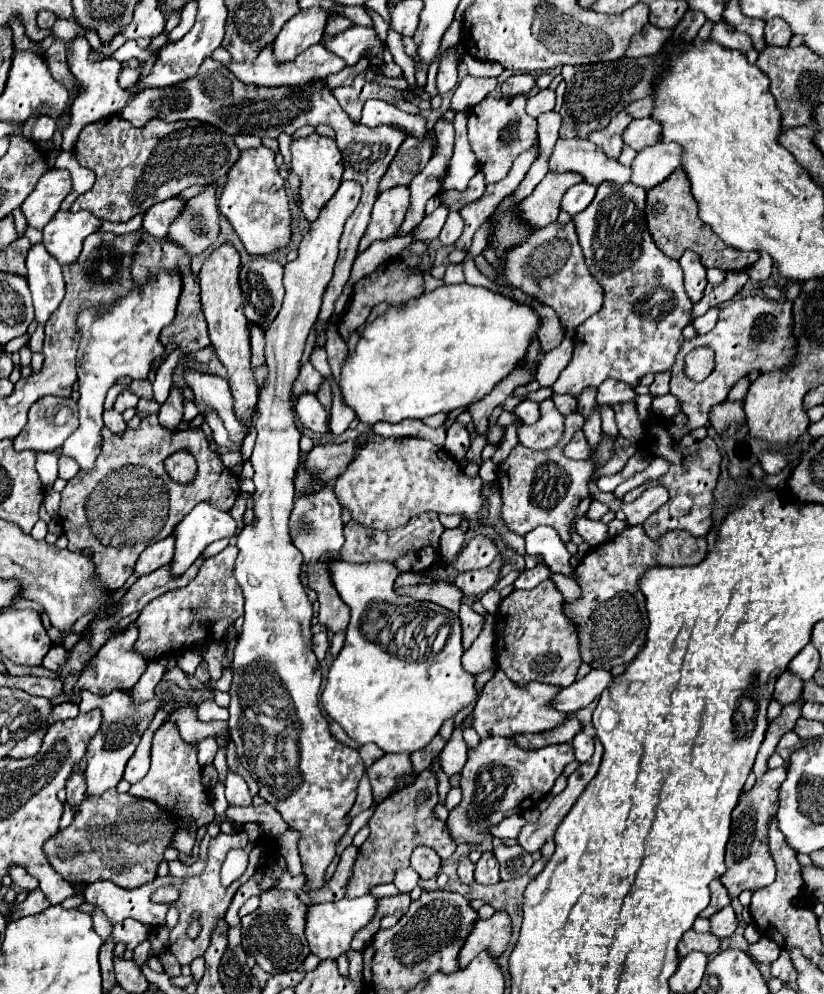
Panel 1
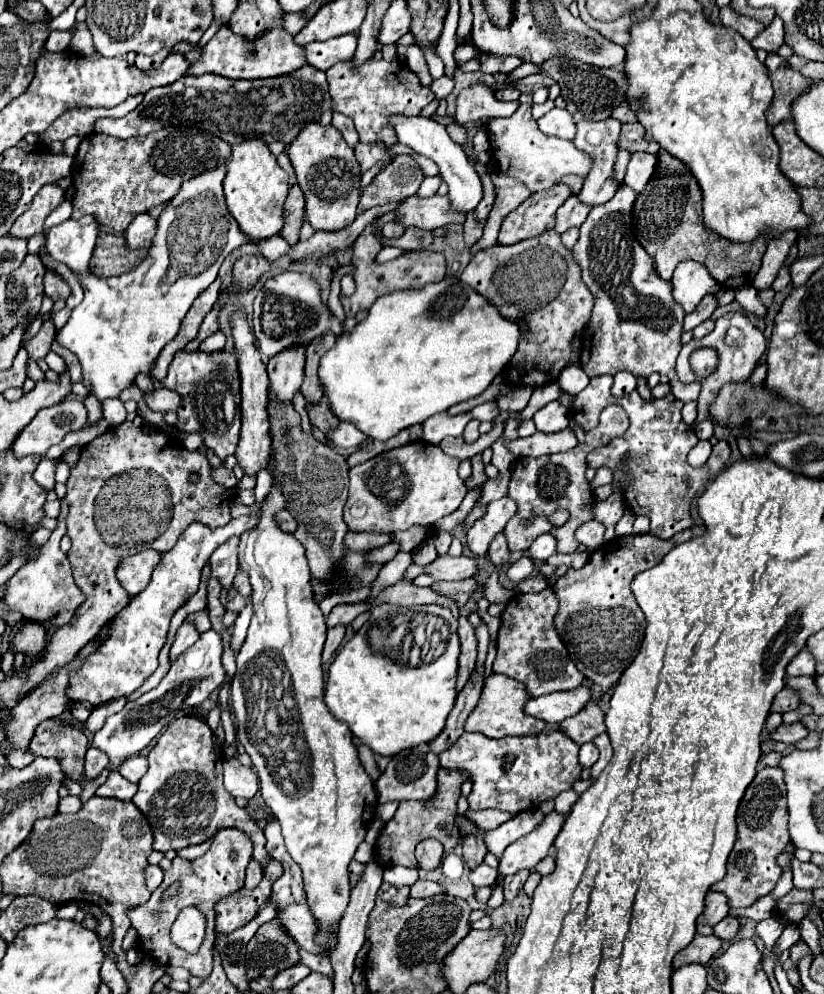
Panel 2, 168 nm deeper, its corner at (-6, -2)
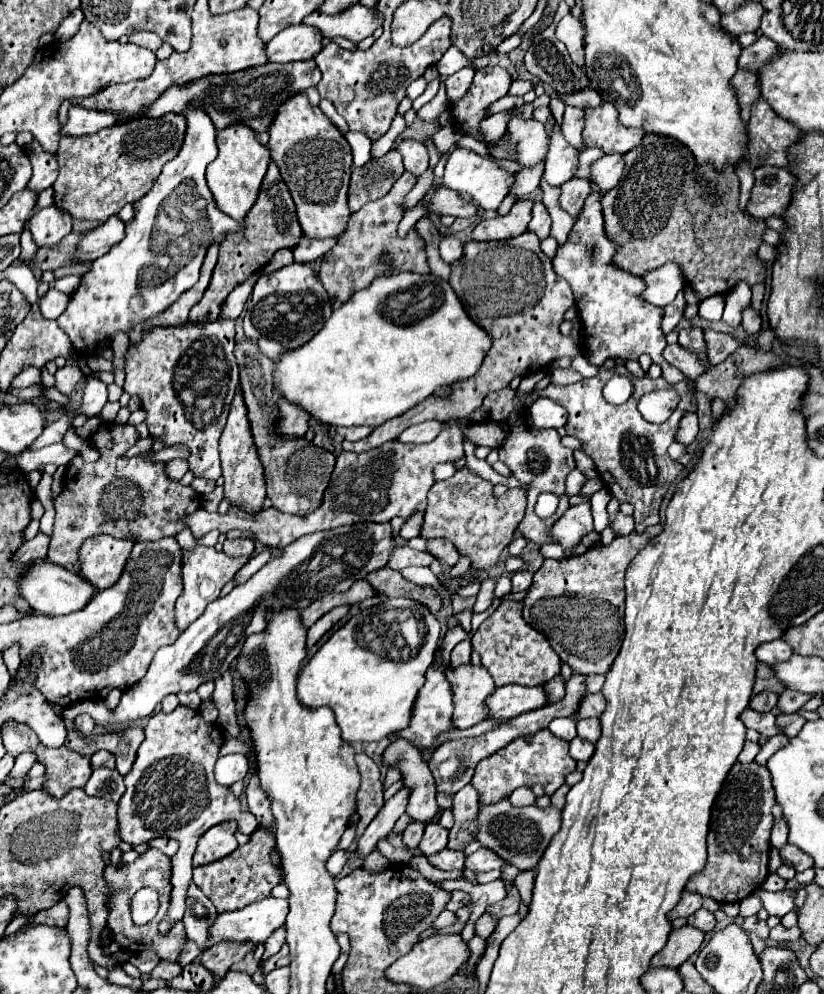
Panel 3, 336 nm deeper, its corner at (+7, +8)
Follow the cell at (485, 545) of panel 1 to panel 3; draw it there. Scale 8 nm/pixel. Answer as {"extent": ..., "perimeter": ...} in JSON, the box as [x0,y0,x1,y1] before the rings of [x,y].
{"extent":[387,546,435,570],"perimeter":[[[395,546],[391,556],[389,556],[389,564],[387,566],[393,568],[393,570],[403,570],[407,566],[429,566],[433,560],[435,560],[435,556],[431,556],[431,554],[411,550],[409,546],[405,546],[405,548]]]}

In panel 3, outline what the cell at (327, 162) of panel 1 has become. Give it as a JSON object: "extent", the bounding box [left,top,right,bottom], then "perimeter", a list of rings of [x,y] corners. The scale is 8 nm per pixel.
{"extent":[269,94,351,238],"perimeter":[[[307,94],[291,96],[269,128],[271,160],[279,166],[281,176],[295,200],[297,218],[307,238],[339,238],[349,220],[347,188],[351,176],[351,146],[337,126],[315,106]]]}

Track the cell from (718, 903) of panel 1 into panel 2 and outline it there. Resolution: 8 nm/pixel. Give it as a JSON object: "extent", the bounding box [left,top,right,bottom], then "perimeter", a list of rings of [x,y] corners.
{"extent":[698,890,730,926],"perimeter":[[[710,890],[706,894],[706,910],[698,918],[698,924],[714,926],[728,914],[728,910],[730,910],[730,906],[728,906],[728,900],[724,898],[724,894],[718,894],[718,892]]]}

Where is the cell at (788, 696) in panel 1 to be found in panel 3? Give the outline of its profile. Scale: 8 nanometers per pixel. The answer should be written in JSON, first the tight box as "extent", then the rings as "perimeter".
{"extent":[749,692,779,712],"perimeter":[[[761,692],[761,694],[757,694],[757,696],[751,698],[749,708],[755,710],[755,712],[771,712],[773,706],[777,704],[777,698],[779,696],[775,692]]]}

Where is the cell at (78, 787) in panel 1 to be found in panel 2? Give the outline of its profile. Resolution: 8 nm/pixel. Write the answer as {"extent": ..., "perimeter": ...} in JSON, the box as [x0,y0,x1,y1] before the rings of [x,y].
{"extent":[84,748,108,780],"perimeter":[[[88,748],[86,752],[86,764],[84,764],[84,778],[94,780],[100,776],[100,772],[108,766],[108,756],[96,748]]]}

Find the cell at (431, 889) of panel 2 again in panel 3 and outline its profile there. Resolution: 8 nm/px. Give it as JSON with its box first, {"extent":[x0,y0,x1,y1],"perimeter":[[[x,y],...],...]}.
{"extent":[436,880,507,944],"perimeter":[[[444,880],[436,882],[436,884],[449,892],[462,890],[469,894],[467,908],[471,910],[471,916],[469,916],[469,924],[461,932],[465,944],[473,938],[473,932],[475,932],[473,926],[475,926],[477,918],[483,916],[483,912],[487,910],[487,906],[503,900],[505,894],[507,894],[505,884],[501,880],[495,880],[495,882],[489,882],[489,884],[477,884],[477,886],[473,886],[473,884],[465,880]]]}

